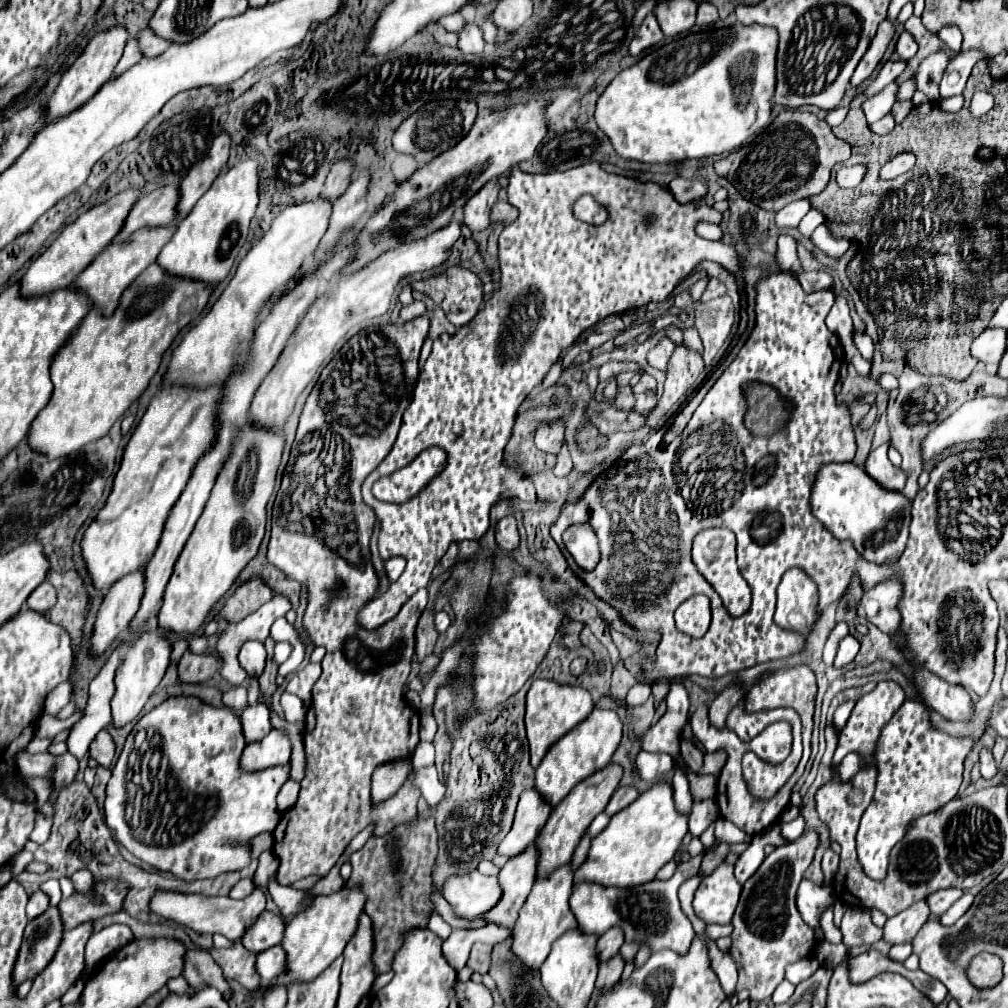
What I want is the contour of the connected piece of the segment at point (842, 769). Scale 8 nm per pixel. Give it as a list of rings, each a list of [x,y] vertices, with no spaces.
[[[857,753],[848,754],[835,768],[839,775],[839,781],[846,783],[851,780],[867,762],[867,759]]]

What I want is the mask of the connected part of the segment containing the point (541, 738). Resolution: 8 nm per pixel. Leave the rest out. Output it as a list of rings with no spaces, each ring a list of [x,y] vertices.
[[[535,679],[531,683],[525,705],[527,705],[525,707],[525,729],[527,729],[527,741],[529,741],[533,767],[539,767],[547,749],[557,739],[561,739],[565,733],[569,733],[575,725],[579,725],[595,707],[587,689],[583,689],[579,685],[559,685],[555,681],[547,681],[547,679]]]

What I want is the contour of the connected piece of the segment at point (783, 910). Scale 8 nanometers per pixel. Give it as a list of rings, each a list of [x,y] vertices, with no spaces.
[[[805,829],[803,835],[791,843],[775,847],[771,855],[765,857],[763,865],[757,869],[741,891],[737,911],[733,915],[733,933],[731,933],[731,957],[739,969],[737,991],[749,989],[751,999],[763,1001],[769,999],[775,987],[783,981],[785,967],[811,955],[813,949],[813,929],[805,925],[797,907],[795,893],[803,879],[805,869],[815,857],[819,845],[819,835],[811,829]]]

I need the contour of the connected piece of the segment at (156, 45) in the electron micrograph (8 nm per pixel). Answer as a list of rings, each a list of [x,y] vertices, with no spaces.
[[[143,29],[135,35],[135,39],[139,41],[139,49],[141,49],[141,55],[143,57],[155,57],[155,55],[161,55],[171,43],[157,37],[151,29]]]

